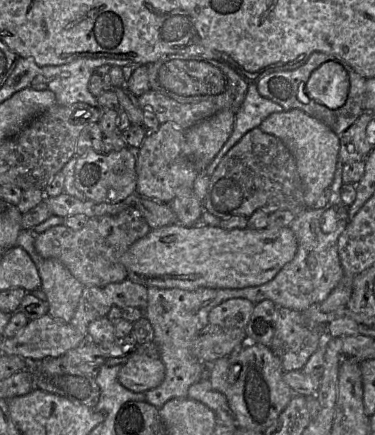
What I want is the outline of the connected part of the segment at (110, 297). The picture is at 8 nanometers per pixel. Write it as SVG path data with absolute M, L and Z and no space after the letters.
M130 279L102 287L85 286L69 323L88 339L89 325L97 319L106 317L112 307L134 307L143 311L147 301L147 287Z

